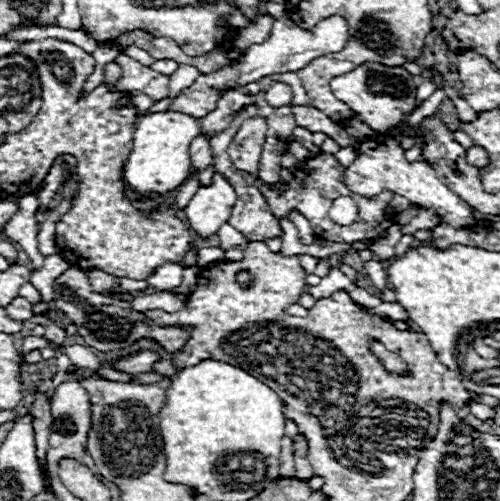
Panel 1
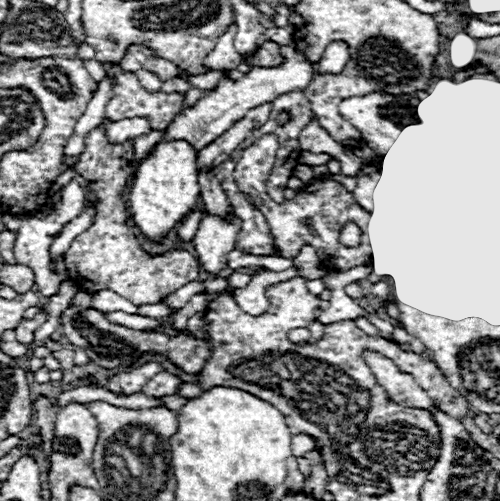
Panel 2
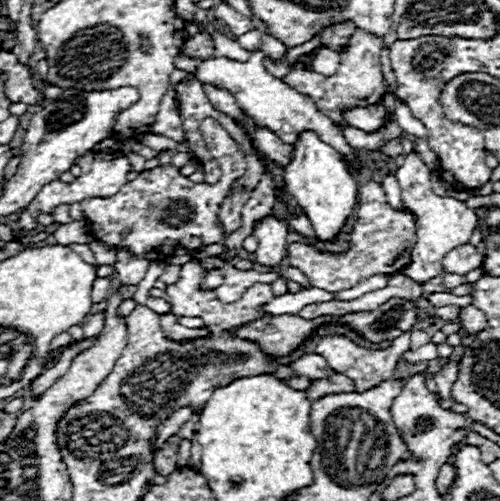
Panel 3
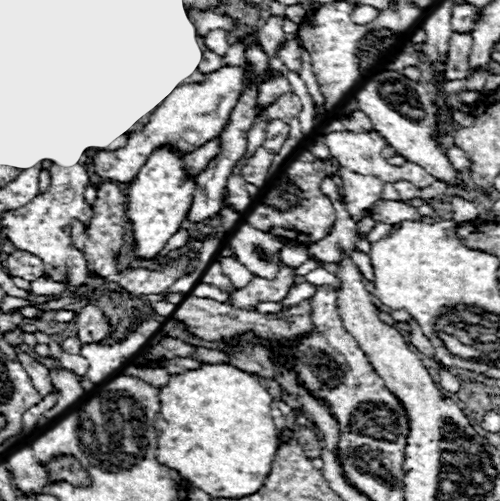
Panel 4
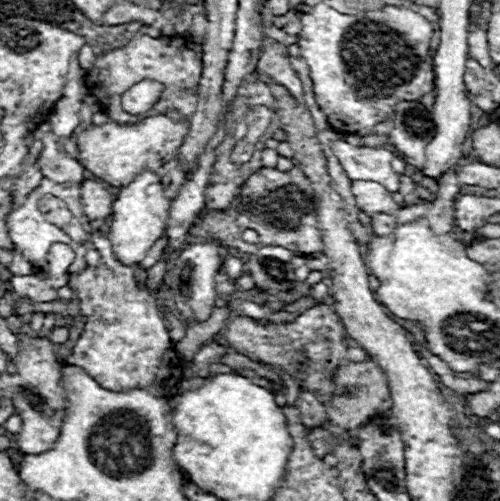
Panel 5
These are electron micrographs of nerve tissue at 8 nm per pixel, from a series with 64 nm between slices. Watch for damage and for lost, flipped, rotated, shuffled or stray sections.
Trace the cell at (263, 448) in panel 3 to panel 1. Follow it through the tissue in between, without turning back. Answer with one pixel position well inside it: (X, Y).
(221, 430)

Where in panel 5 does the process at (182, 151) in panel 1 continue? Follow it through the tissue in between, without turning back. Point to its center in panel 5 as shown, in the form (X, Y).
(139, 217)

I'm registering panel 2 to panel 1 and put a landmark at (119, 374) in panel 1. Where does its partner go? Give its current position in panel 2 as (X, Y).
(128, 398)

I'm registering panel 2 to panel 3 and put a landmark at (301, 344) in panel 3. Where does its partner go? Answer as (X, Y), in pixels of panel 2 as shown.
(184, 361)

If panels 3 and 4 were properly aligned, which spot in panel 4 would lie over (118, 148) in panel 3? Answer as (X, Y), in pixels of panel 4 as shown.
(343, 125)

